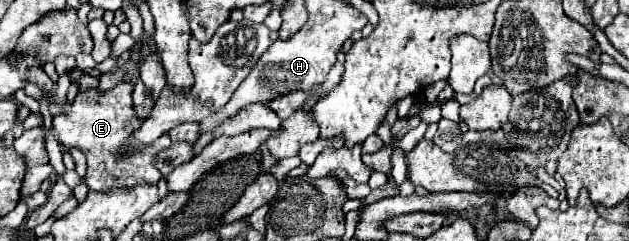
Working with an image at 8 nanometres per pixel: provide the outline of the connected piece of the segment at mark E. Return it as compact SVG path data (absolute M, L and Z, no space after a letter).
M120 82L110 90L98 90L98 88L86 88L80 90L76 96L74 106L66 114L58 114L52 120L54 134L62 146L76 146L80 148L88 158L88 170L84 176L84 182L90 190L106 192L110 188L118 186L134 186L134 184L158 184L162 178L160 170L154 166L154 158L166 148L170 148L172 140L168 134L162 134L158 142L152 142L150 146L140 146L134 150L134 154L118 154L122 142L138 130L142 120L136 116L132 106L132 82Z

